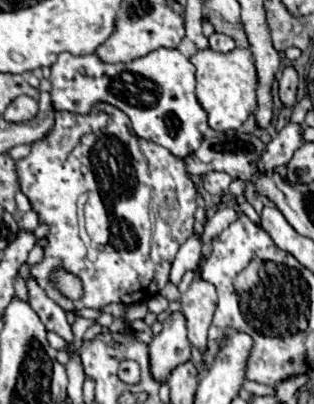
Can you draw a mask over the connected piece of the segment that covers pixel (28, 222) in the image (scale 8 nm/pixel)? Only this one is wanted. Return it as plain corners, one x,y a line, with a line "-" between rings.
27,211
27,213
19,215
17,219
19,219
19,227
21,227
23,231
29,231
29,233
33,233
35,227
39,225
39,221
37,221
37,213
33,213
33,211

